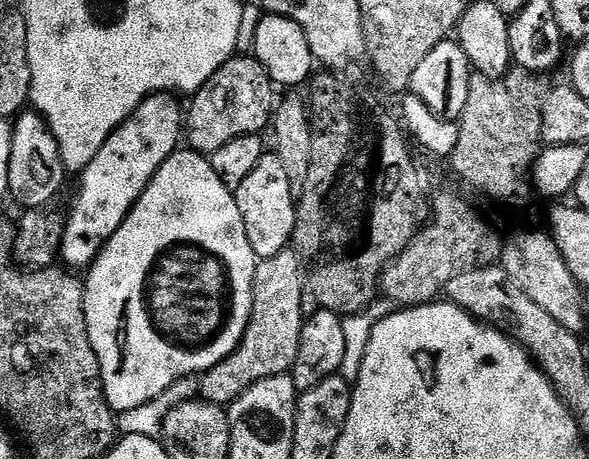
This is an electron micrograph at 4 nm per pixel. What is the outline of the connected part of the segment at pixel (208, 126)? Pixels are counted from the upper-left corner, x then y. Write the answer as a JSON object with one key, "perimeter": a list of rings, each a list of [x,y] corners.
{"perimeter":[[[233,57],[208,77],[206,82],[199,84],[195,95],[191,96],[188,107],[188,123],[186,119],[187,146],[201,155],[210,157],[226,141],[234,141],[238,137],[260,135],[271,124],[274,114],[272,91],[274,84],[264,74],[255,58],[240,59]]]}

